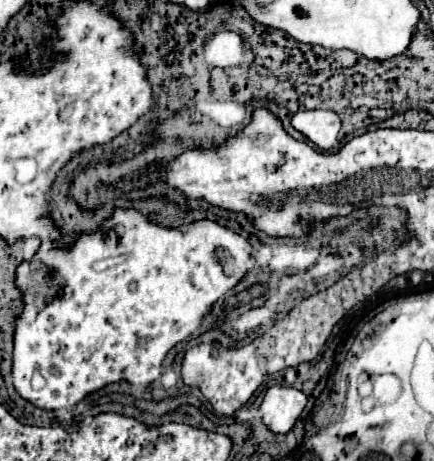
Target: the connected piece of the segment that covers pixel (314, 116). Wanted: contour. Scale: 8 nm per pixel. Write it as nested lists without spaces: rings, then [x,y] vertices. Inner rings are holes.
[[[299,111],[291,115],[291,125],[323,151],[333,151],[339,143],[337,133],[341,127],[341,119],[337,119],[335,111]]]

